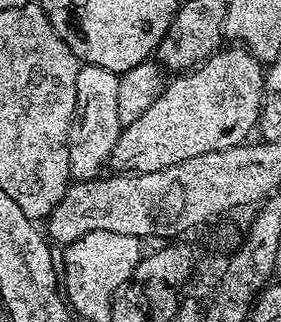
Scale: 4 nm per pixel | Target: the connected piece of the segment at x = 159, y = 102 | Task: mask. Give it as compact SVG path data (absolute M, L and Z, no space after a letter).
M230 45L225 49L219 49L213 55L209 55L203 63L199 63L197 67L179 74L179 79L171 78L166 86L162 88L160 97L156 97L156 101L152 101L151 107L136 121L125 124L123 126L120 137L116 141L116 145L110 150L109 166L118 173L152 173L153 171L163 171L172 165L176 165L180 161L188 161L188 157L200 157L200 153L212 153L213 151L223 151L229 147L243 146L251 138L252 132L259 126L259 111L262 110L263 100L263 78L264 67L259 63L258 58L251 51L246 50L241 45Z

